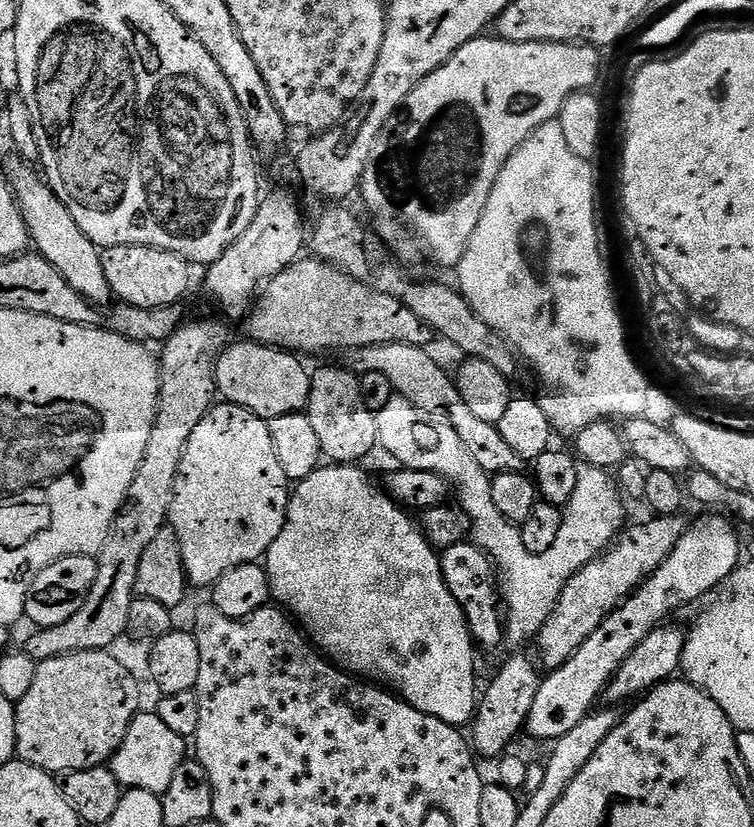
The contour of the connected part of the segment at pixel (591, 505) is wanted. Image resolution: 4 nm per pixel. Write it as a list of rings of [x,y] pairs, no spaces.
[[[393,395],[392,401],[386,406],[382,406],[382,410],[376,413],[376,439],[379,447],[385,448],[397,460],[395,462],[397,465],[423,472],[433,472],[451,482],[455,487],[456,484],[460,487],[458,504],[468,518],[471,543],[479,546],[487,556],[491,556],[498,569],[498,587],[503,607],[506,609],[506,636],[509,641],[513,640],[516,644],[526,643],[531,636],[532,639],[539,637],[546,618],[550,618],[560,596],[564,593],[566,582],[570,582],[570,578],[574,574],[578,574],[578,570],[586,567],[591,560],[607,552],[625,527],[624,504],[626,505],[626,500],[617,481],[613,477],[611,480],[608,477],[611,475],[605,469],[581,463],[578,470],[580,479],[578,490],[574,490],[574,498],[570,498],[570,502],[565,504],[562,509],[564,517],[562,518],[562,530],[558,530],[558,542],[554,542],[554,546],[550,546],[550,550],[546,550],[546,554],[530,554],[530,550],[526,550],[526,546],[522,546],[519,527],[508,523],[506,518],[502,518],[502,514],[498,514],[498,506],[494,506],[494,502],[490,498],[492,477],[486,470],[482,470],[482,466],[478,466],[478,462],[474,462],[474,457],[467,452],[466,446],[462,446],[458,434],[454,434],[454,430],[450,430],[448,424],[422,415],[413,404],[406,402],[406,398]]]

